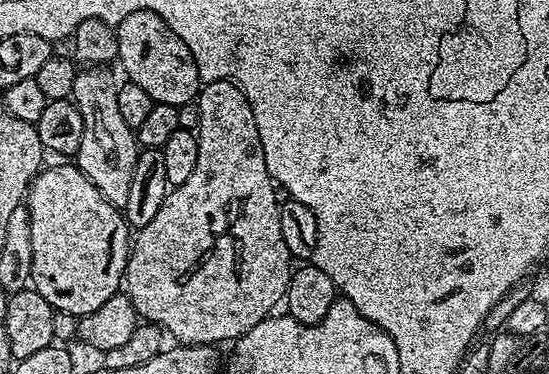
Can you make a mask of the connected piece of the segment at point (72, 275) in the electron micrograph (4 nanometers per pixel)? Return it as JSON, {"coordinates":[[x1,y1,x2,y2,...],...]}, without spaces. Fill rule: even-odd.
{"coordinates":[[78,165,51,166,39,171,27,189,25,205,29,212,29,236,33,244,33,264,30,285,49,300,53,309,82,316,97,312,105,300,120,293,121,283,127,273,129,253,129,227,120,207,109,204,97,188,81,172]]}

